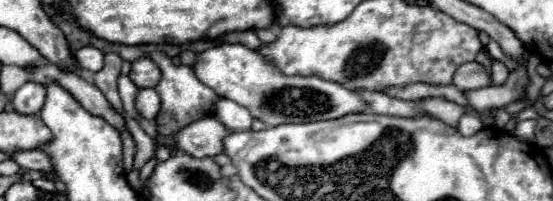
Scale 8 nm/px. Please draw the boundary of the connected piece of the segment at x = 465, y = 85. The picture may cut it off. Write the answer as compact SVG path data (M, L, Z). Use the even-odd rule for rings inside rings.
M476 61L472 63L464 63L456 69L452 85L458 87L460 91L474 91L474 89L484 89L490 87L490 73Z

